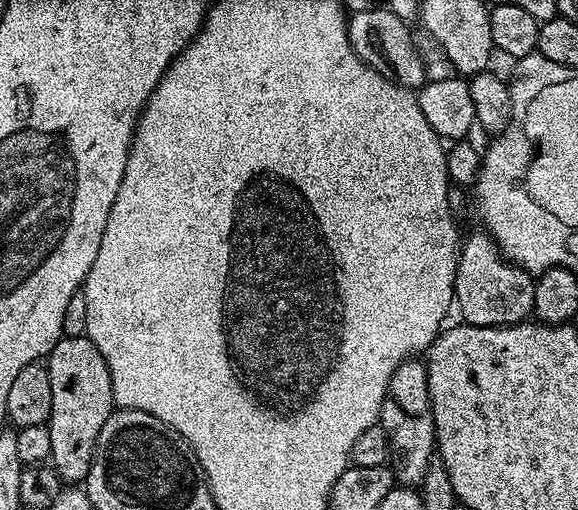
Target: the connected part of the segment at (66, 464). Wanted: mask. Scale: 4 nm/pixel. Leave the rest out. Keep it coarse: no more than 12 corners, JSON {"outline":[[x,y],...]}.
{"outline":[[88,337],[47,357],[52,466],[89,475],[115,410],[107,361]]}

